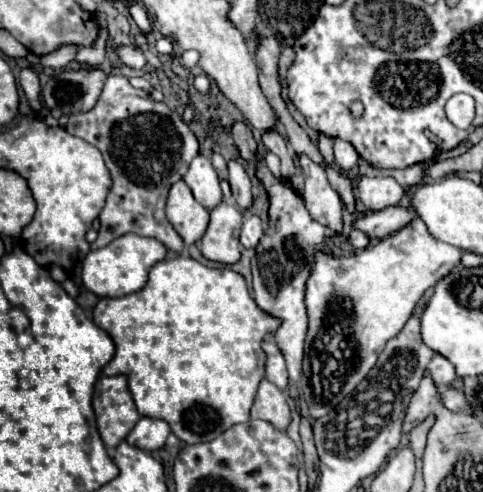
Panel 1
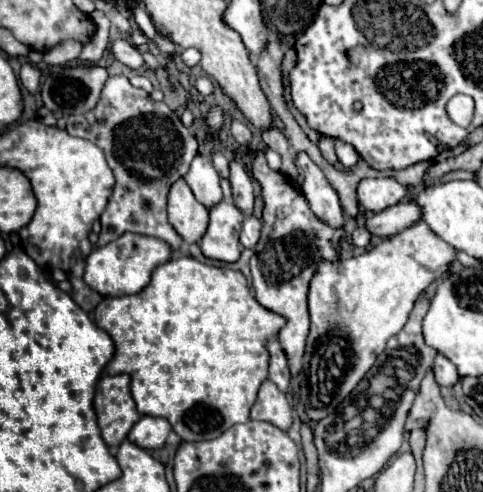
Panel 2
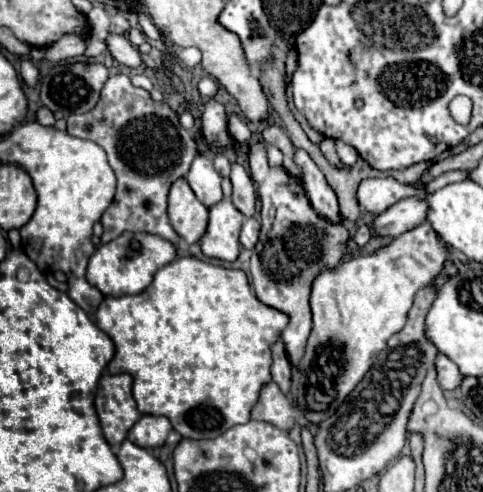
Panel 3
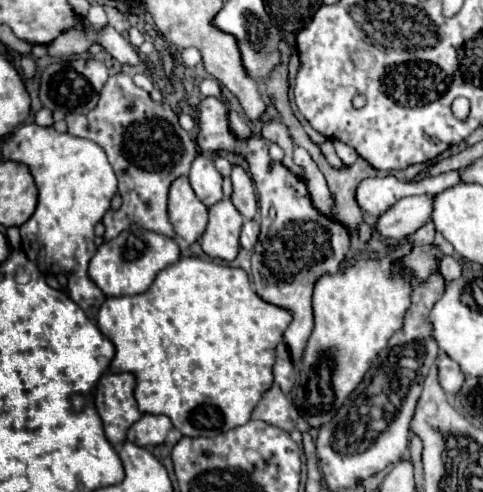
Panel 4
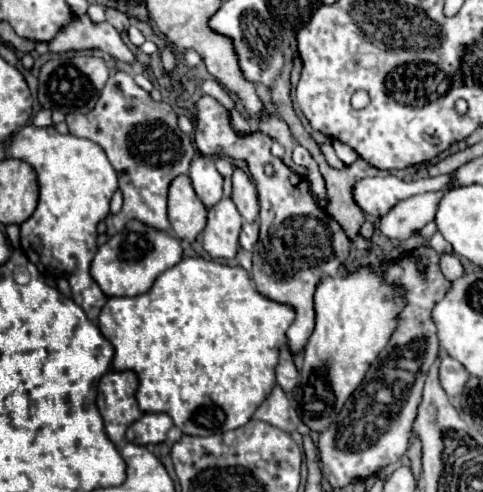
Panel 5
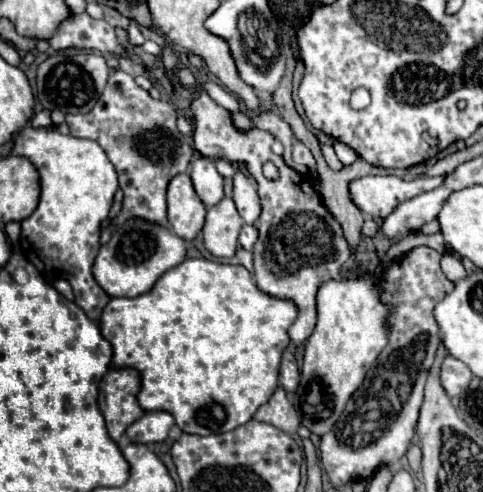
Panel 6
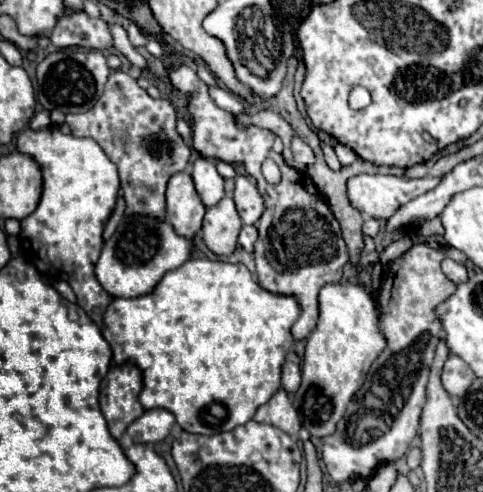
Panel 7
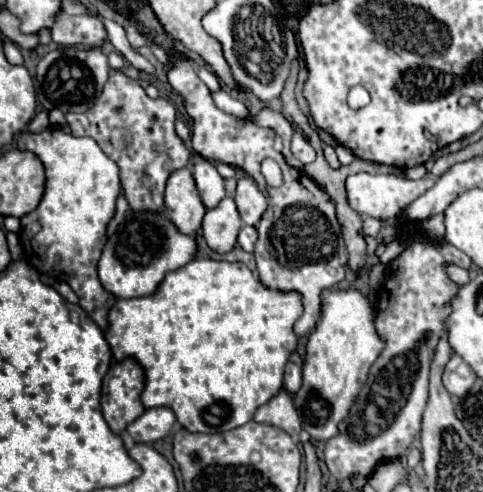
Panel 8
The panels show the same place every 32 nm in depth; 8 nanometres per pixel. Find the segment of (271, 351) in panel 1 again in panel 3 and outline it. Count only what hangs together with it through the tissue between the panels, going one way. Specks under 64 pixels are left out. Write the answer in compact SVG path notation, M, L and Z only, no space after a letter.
M274 342L272 344L272 382L276 382L280 386L280 390L286 394L290 390L290 380L292 380L292 366L290 360L286 356L286 350L282 346L282 342Z

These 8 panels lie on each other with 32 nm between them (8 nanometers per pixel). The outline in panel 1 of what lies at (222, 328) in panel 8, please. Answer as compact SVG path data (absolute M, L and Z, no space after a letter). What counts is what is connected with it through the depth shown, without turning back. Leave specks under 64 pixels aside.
M176 256L176 258L166 258L158 264L152 266L150 274L148 274L148 282L142 290L134 292L134 294L128 294L128 296L120 296L120 298L100 298L98 304L94 306L92 310L92 320L96 326L100 326L102 330L106 330L114 344L116 344L116 354L114 358L104 366L102 374L104 376L126 376L128 378L128 388L130 388L130 394L138 406L138 412L140 416L148 416L148 418L158 418L158 420L164 420L168 422L172 434L182 442L182 444L200 444L200 442L210 442L214 438L218 438L224 430L228 430L230 426L238 424L238 422L246 422L250 418L250 408L252 408L252 402L254 402L254 394L256 394L256 388L260 384L260 380L264 378L264 352L260 348L260 342L264 340L264 336L268 336L270 332L274 332L280 324L280 320L276 320L274 316L268 316L264 314L256 302L250 298L248 294L248 288L246 288L246 282L240 274L224 268L224 270L218 270L218 268L208 268L208 266L202 266L200 262L192 260L190 256Z

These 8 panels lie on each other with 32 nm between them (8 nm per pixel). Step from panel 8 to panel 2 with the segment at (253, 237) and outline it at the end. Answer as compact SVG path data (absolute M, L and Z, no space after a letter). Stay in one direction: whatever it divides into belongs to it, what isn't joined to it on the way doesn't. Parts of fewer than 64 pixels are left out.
M246 216L242 232L240 232L240 242L244 248L254 248L260 240L262 234L262 220L258 220L256 216Z

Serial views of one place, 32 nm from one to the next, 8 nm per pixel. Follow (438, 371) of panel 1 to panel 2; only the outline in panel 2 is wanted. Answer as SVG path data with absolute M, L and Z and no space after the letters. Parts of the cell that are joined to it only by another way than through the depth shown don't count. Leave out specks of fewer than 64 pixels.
M436 354L434 362L432 362L432 372L434 372L434 378L438 382L438 386L454 386L458 382L458 372L456 372L456 366L442 354Z

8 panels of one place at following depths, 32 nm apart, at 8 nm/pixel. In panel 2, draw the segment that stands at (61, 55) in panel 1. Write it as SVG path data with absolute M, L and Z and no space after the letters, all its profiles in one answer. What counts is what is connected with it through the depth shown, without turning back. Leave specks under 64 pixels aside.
M68 40L68 42L58 44L56 48L48 50L48 52L44 54L42 62L44 62L44 64L48 64L48 66L64 66L66 62L70 62L70 60L78 58L80 50L82 50L82 44L76 44L74 40Z

